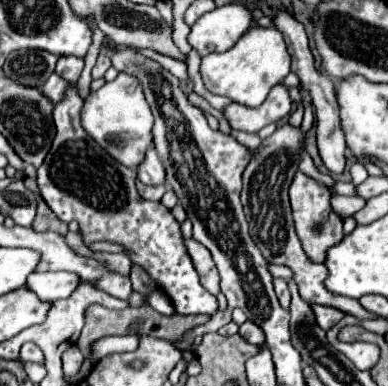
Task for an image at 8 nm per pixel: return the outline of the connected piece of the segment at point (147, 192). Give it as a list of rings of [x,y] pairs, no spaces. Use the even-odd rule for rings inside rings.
[[[136,182],[136,186],[138,186],[138,192],[142,194],[142,198],[154,200],[154,202],[158,202],[166,192],[164,184],[162,186],[148,186],[148,184],[142,184],[142,182]]]

